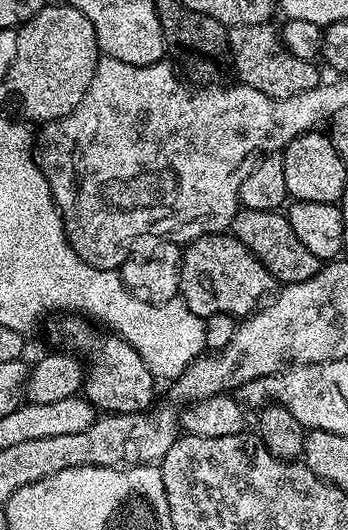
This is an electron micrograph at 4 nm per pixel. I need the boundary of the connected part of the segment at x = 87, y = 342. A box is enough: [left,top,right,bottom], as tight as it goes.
[48,318,157,414]

